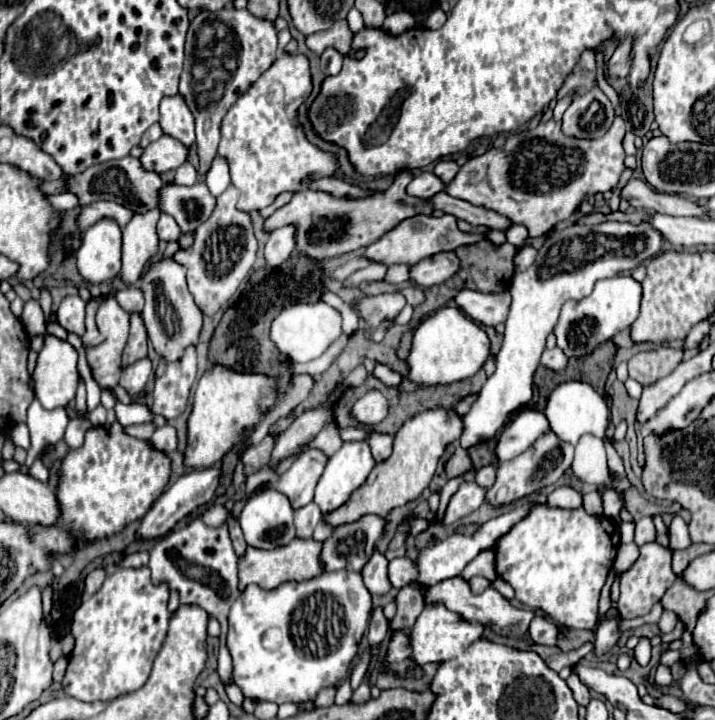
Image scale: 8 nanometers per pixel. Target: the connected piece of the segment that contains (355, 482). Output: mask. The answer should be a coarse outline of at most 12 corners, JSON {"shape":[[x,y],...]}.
{"shape":[[365,441],[343,443],[315,489],[327,515],[345,505],[375,467]]}

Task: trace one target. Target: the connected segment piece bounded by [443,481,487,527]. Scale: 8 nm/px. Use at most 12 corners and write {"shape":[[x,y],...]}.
{"shape":[[463,481],[451,497],[443,527],[485,503],[485,487]]}

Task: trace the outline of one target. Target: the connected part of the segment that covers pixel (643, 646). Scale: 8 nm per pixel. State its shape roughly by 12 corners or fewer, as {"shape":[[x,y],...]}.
{"shape":[[639,637],[635,659],[641,665],[651,659],[651,643]]}

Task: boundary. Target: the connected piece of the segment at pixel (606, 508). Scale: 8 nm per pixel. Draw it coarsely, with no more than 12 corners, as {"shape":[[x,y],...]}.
{"shape":[[611,487],[599,489],[603,515],[619,519],[625,501]]}

